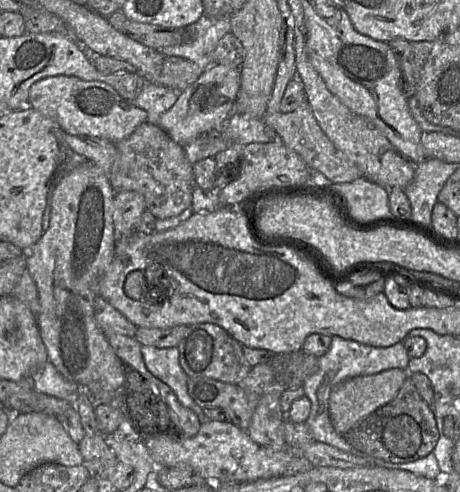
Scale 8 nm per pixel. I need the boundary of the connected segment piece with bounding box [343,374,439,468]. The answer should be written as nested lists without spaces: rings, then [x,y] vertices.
[[[409,374],[392,401],[359,420],[343,437],[351,448],[351,452],[346,453],[356,465],[394,468],[433,452],[439,433],[433,410],[422,399]]]

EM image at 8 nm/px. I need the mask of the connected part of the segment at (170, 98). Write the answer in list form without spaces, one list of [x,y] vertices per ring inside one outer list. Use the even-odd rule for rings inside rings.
[[[145,79],[140,94],[130,102],[147,112],[146,122],[157,125],[160,116],[170,110],[177,99],[178,92]]]

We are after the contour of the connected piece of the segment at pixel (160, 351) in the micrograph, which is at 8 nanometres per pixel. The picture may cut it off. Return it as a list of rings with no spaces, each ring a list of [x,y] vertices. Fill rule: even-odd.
[[[141,345],[141,354],[147,370],[167,384],[174,391],[179,402],[191,409],[201,423],[206,421],[203,409],[193,401],[188,393],[188,376],[180,365],[178,348],[155,348]]]

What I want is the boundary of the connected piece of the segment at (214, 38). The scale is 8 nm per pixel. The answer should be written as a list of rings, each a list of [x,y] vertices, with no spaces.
[[[203,14],[197,22],[184,29],[192,31],[193,41],[165,47],[161,49],[161,53],[164,56],[178,56],[195,62],[203,70],[217,64],[214,62],[213,52],[219,41],[231,32],[230,19],[212,19]]]

